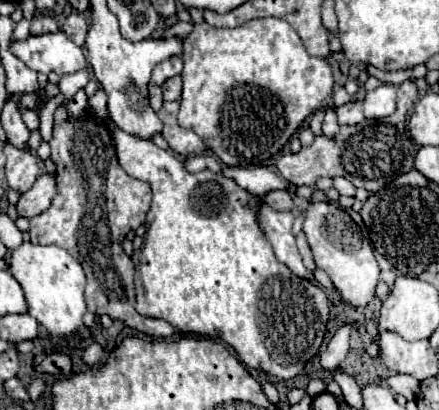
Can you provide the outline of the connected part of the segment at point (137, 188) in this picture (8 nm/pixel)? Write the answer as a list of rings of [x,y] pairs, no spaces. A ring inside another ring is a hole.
[[[103,89],[89,99],[93,117],[71,121],[67,107],[59,107],[55,113],[55,127],[51,145],[51,157],[57,165],[57,197],[51,207],[41,215],[29,219],[31,241],[53,243],[63,247],[77,259],[87,275],[85,301],[87,311],[93,315],[109,315],[111,319],[123,321],[149,337],[171,337],[173,327],[167,321],[143,317],[135,311],[135,285],[133,285],[133,261],[121,249],[125,235],[145,221],[151,207],[151,187],[139,179],[127,175],[115,155],[115,147],[103,121],[109,119],[107,95]]]

